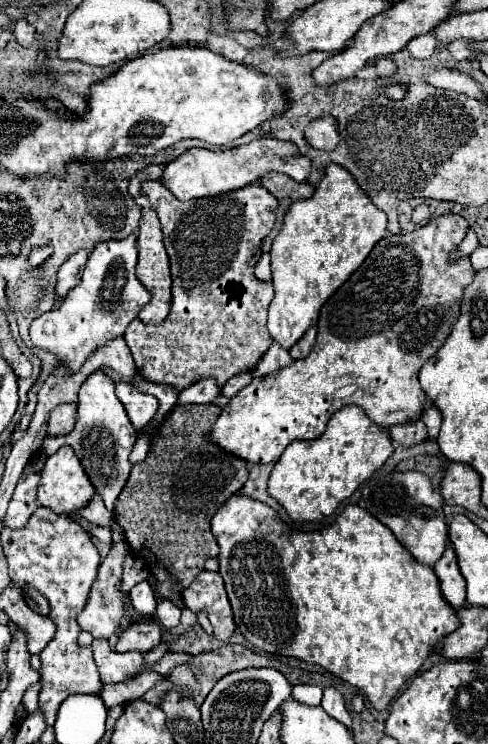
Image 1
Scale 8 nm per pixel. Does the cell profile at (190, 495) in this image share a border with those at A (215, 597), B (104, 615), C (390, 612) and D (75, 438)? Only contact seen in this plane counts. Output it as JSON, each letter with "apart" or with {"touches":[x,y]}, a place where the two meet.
{"A":{"touches":[187,586]},"B":{"touches":[128,545]},"C":{"touches":[210,524]},"D":{"touches":[122,489]}}

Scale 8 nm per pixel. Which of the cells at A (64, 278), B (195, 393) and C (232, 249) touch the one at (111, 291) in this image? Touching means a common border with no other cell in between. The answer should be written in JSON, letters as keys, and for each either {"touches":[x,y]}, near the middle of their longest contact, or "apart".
{"A":{"touches":[80,277]},"B":"apart","C":{"touches":[128,325]}}

